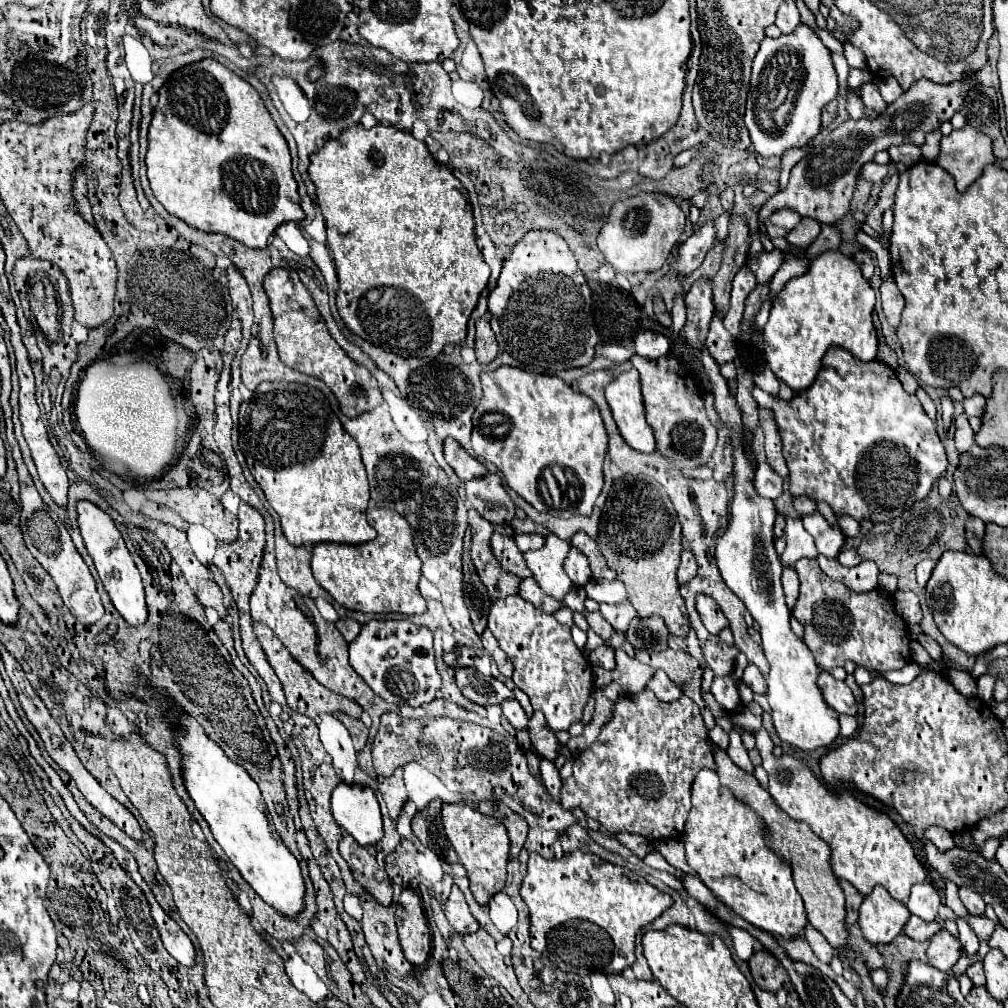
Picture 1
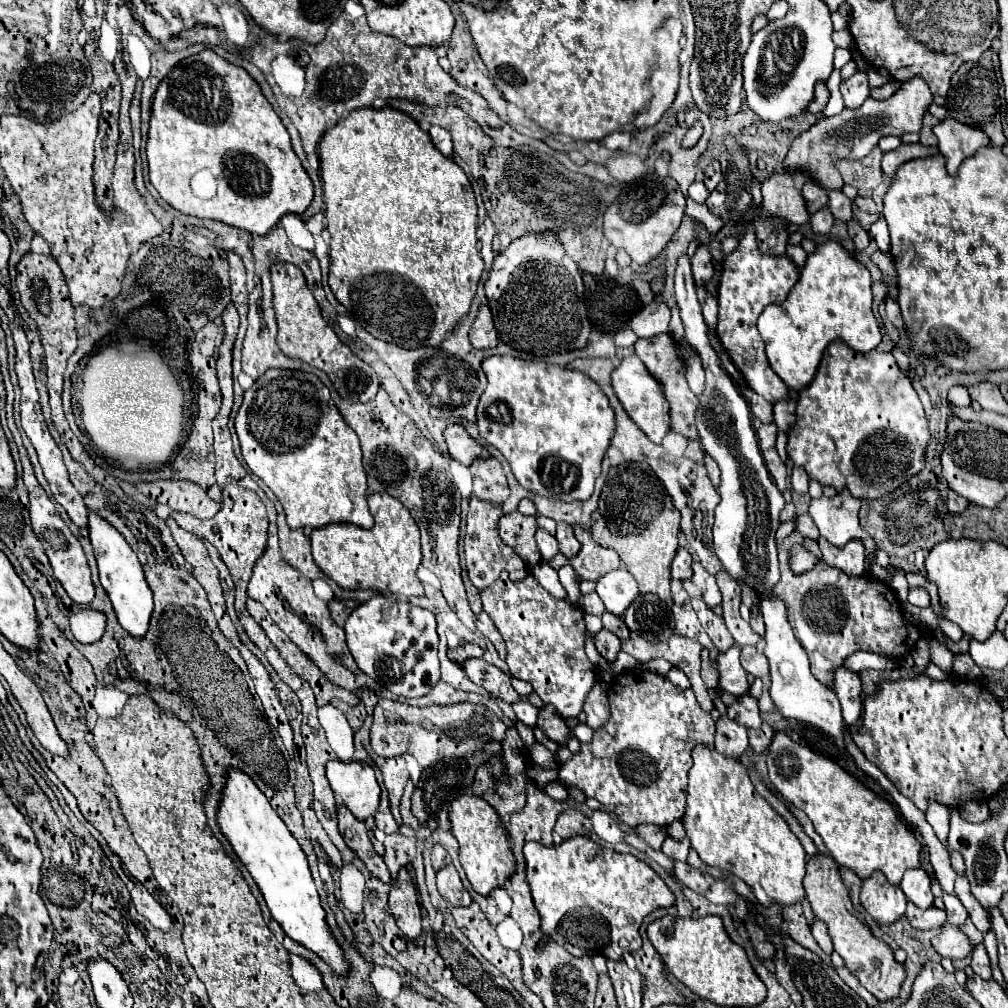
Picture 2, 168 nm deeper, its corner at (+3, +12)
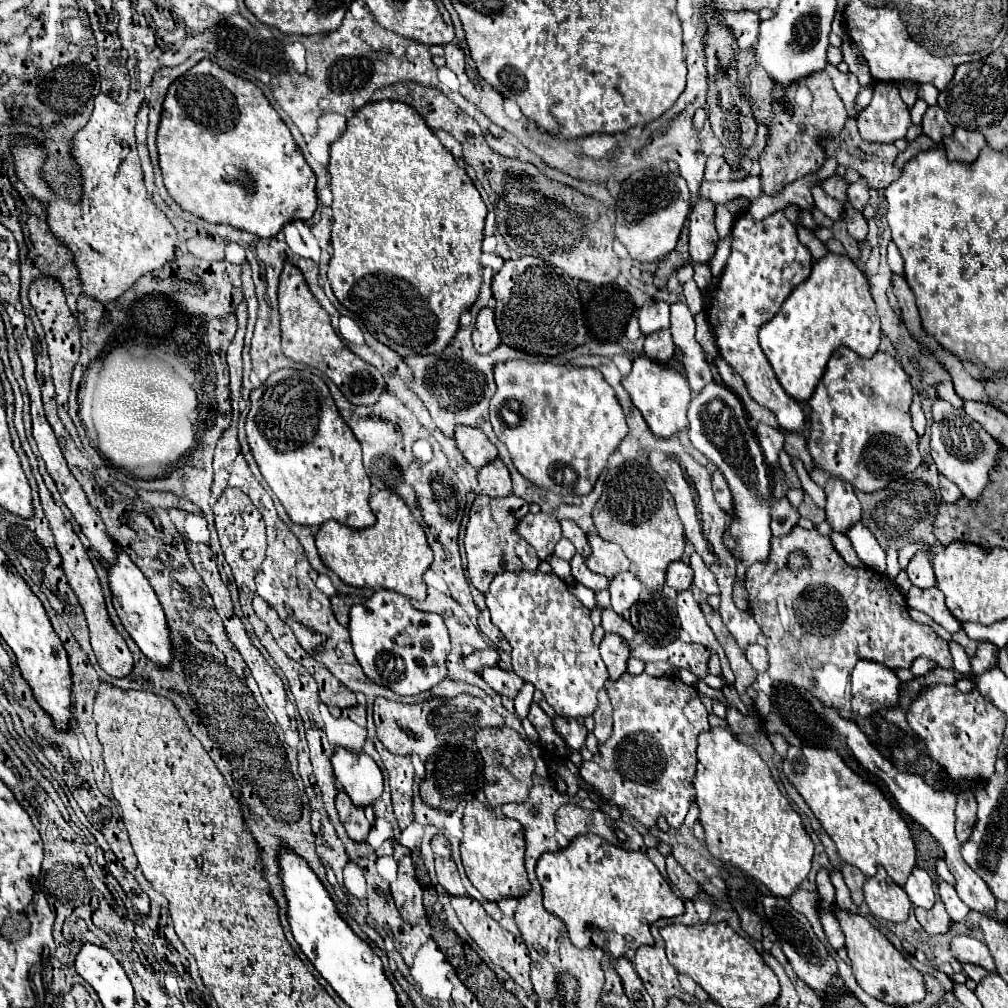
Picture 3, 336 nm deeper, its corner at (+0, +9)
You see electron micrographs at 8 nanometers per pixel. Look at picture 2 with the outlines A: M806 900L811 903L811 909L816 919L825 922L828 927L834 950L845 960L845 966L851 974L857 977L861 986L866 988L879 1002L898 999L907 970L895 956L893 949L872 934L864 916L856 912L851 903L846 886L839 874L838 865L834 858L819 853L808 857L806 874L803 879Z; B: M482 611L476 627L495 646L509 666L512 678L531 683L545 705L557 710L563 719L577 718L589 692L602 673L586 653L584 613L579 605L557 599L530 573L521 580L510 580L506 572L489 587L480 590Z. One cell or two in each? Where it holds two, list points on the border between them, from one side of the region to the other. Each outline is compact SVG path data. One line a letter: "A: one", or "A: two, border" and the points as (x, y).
A: one
B: two, border (482, 611), (488, 616), (505, 644), (505, 658)

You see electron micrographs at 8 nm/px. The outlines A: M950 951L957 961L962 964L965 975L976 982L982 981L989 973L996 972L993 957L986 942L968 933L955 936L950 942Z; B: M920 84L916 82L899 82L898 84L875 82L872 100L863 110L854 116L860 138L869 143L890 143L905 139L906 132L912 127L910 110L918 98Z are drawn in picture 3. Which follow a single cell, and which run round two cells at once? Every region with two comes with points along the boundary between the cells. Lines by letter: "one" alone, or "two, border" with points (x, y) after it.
A: two, border (962, 964), (972, 962), (989, 972)
B: two, border (897, 84), (899, 96), (910, 108)

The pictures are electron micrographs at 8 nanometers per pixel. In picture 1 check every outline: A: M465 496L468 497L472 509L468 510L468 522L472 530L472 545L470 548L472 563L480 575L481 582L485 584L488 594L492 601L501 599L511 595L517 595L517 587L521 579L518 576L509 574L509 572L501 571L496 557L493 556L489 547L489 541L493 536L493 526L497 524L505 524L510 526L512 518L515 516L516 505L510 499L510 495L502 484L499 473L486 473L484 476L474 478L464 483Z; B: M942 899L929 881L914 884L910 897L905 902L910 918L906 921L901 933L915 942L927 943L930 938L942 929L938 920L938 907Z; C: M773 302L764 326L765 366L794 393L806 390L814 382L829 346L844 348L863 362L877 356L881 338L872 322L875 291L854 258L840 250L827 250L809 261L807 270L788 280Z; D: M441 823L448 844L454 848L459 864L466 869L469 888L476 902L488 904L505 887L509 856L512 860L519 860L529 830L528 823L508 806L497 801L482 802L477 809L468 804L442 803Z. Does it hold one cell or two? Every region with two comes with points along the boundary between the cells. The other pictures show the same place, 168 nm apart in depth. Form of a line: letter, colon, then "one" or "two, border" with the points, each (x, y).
A: two, border (472, 509), (483, 517), (493, 525)
B: two, border (911, 915), (916, 915), (926, 922), (937, 920)
C: one
D: two, border (477, 808), (481, 813), (495, 817), (503, 825), (509, 839), (509, 855)

